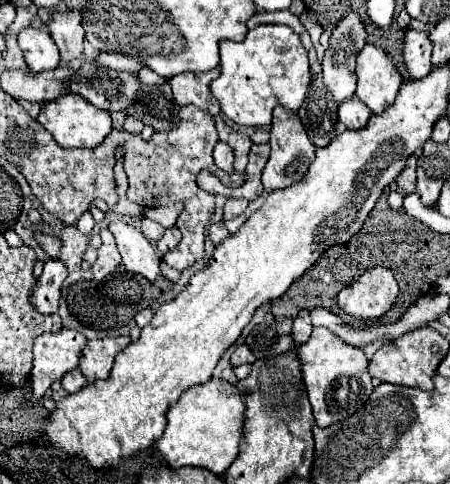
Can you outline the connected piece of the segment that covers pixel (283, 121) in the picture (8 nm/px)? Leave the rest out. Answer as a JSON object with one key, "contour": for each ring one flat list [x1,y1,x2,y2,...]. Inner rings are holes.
{"contour":[[280,105,274,107,274,119,272,119,272,129,270,129,270,147,272,147,272,153,262,173,262,183,266,191,278,189,282,185,294,185,296,181,300,181,316,157,316,147,310,141,298,113,282,109]]}

